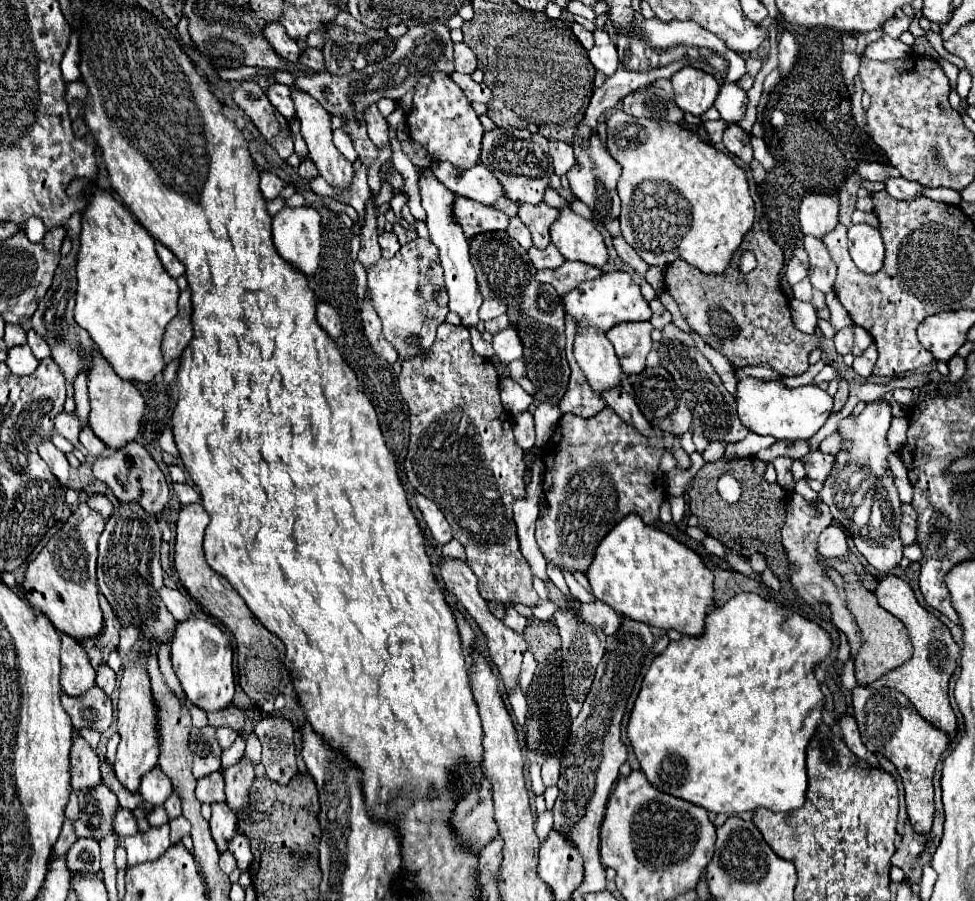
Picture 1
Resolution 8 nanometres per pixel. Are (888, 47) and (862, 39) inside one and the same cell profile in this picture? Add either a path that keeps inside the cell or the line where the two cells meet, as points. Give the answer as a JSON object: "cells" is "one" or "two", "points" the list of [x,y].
{"cells":"two","points":[[865,56],[864,53],[867,46],[879,40],[884,34]]}

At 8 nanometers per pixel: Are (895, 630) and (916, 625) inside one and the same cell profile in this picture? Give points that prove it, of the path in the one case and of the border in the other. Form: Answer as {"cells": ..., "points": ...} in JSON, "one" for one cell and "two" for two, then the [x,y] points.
{"cells":"two","points":[[877,682],[889,671],[910,661],[913,654],[913,644],[909,639],[909,632],[905,625],[903,625],[903,622],[879,605],[875,592]]}

